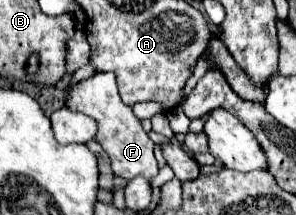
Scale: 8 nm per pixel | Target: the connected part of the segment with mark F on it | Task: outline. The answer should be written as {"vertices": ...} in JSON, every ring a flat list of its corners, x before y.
{"vertices":[[95,73,93,77,77,83,67,97,67,105,73,111,85,113,93,119,97,119,99,123,99,133,97,133,97,143,107,151,107,155,111,157,111,167,113,173,125,179,133,179,133,177,155,177,159,173,159,165,157,159,153,155,153,147,155,143,149,139,149,135,143,131,141,121,135,117,133,107,125,105,117,93,117,85,115,85,115,75,111,73]]}

